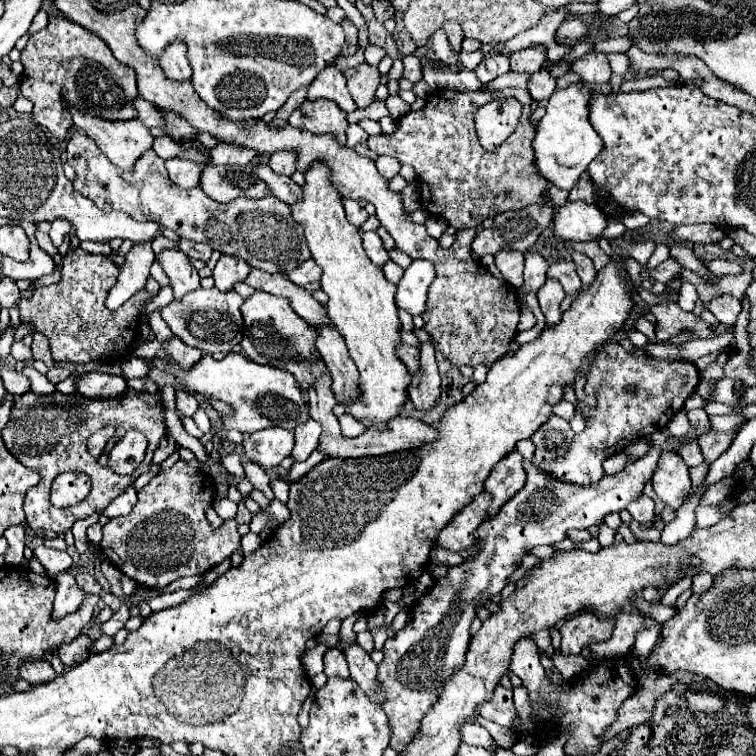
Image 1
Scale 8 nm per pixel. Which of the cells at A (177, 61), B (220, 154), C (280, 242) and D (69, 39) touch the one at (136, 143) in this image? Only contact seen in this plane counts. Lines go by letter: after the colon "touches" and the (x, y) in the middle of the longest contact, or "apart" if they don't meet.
A: apart
B: apart
C: touches (106, 156)
D: touches (93, 116)

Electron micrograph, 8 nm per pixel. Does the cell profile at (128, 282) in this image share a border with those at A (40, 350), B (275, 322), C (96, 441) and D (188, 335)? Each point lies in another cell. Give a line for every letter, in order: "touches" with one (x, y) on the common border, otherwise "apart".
A: apart
B: apart
C: apart
D: apart

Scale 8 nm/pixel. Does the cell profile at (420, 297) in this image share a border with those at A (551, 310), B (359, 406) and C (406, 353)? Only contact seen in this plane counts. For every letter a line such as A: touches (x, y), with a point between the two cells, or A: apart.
A: apart
B: touches (394, 298)
C: apart

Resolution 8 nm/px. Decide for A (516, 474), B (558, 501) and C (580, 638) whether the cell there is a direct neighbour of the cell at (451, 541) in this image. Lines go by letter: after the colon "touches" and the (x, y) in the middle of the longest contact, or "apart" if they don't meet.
A: touches (490, 502)
B: touches (477, 529)
C: apart

